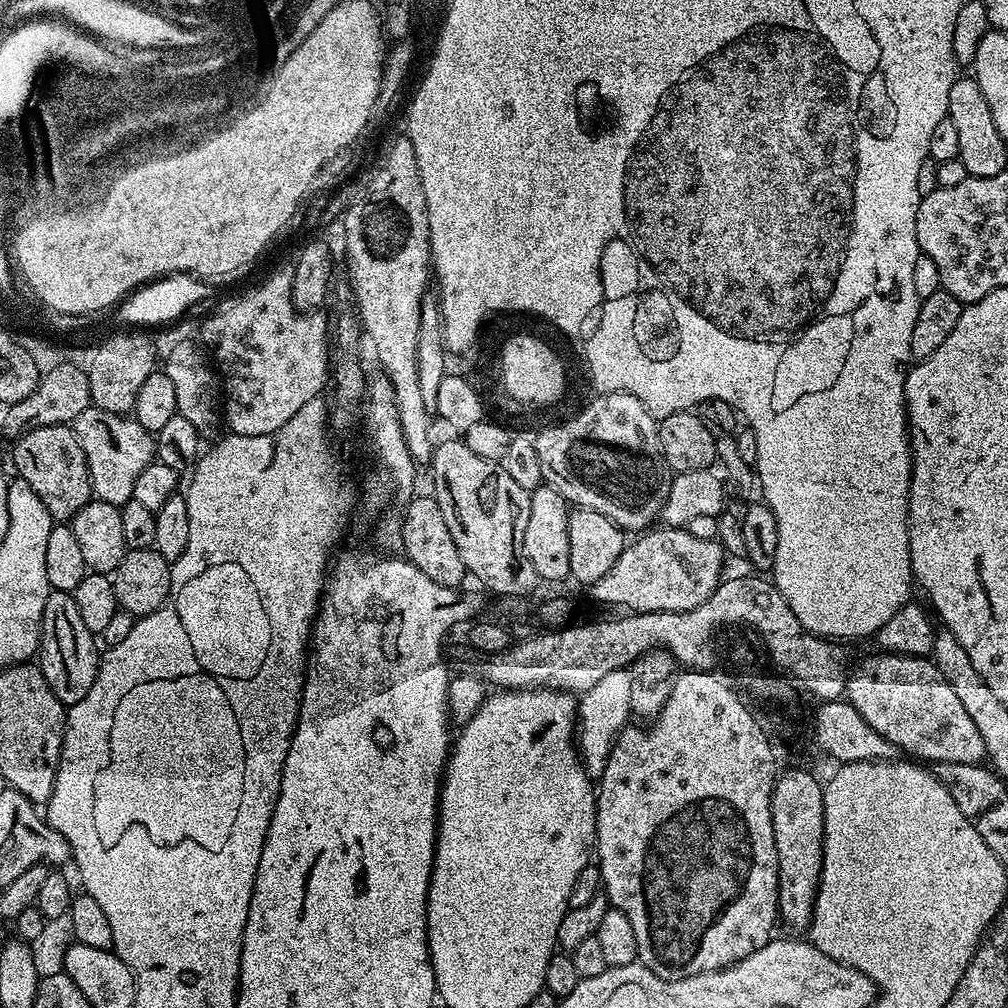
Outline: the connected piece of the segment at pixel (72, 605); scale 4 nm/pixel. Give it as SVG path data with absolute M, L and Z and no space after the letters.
M49 591L46 598L46 610L42 614L40 623L40 650L38 653L38 667L46 678L50 690L61 700L65 706L71 706L82 702L86 698L86 690L94 686L96 671L100 668L101 653L96 652L97 637L90 630L86 630L86 625L82 623L82 617L78 615L78 602L71 592Z

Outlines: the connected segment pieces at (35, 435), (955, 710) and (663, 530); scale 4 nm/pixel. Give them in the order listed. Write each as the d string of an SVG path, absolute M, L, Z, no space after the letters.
M55 424L54 426L38 426L29 432L23 432L21 436L15 437L12 448L12 464L16 467L15 475L24 480L42 498L42 506L50 510L53 521L68 522L82 506L86 506L93 500L92 483L90 482L90 470L86 466L86 454L82 454L82 446L78 446L78 438L71 427L66 424Z
M880 652L868 656L848 673L846 700L874 730L900 749L905 757L920 762L980 764L985 759L984 743L974 730L970 714L962 710L961 700L954 695L950 682L942 678L931 659L922 656L900 656L897 652Z
M667 526L653 527L637 535L633 540L636 541L633 544L631 541L622 550L618 562L614 562L614 566L610 566L610 570L606 570L606 574L602 574L602 578L598 578L598 582L590 586L590 592L598 603L617 604L618 607L624 608L620 610L627 610L632 614L685 612L694 610L694 606L702 606L702 602L706 602L706 598L714 594L714 590L721 582L720 571L724 568L724 548L716 540L694 538L694 534L690 534L687 527L669 528Z

